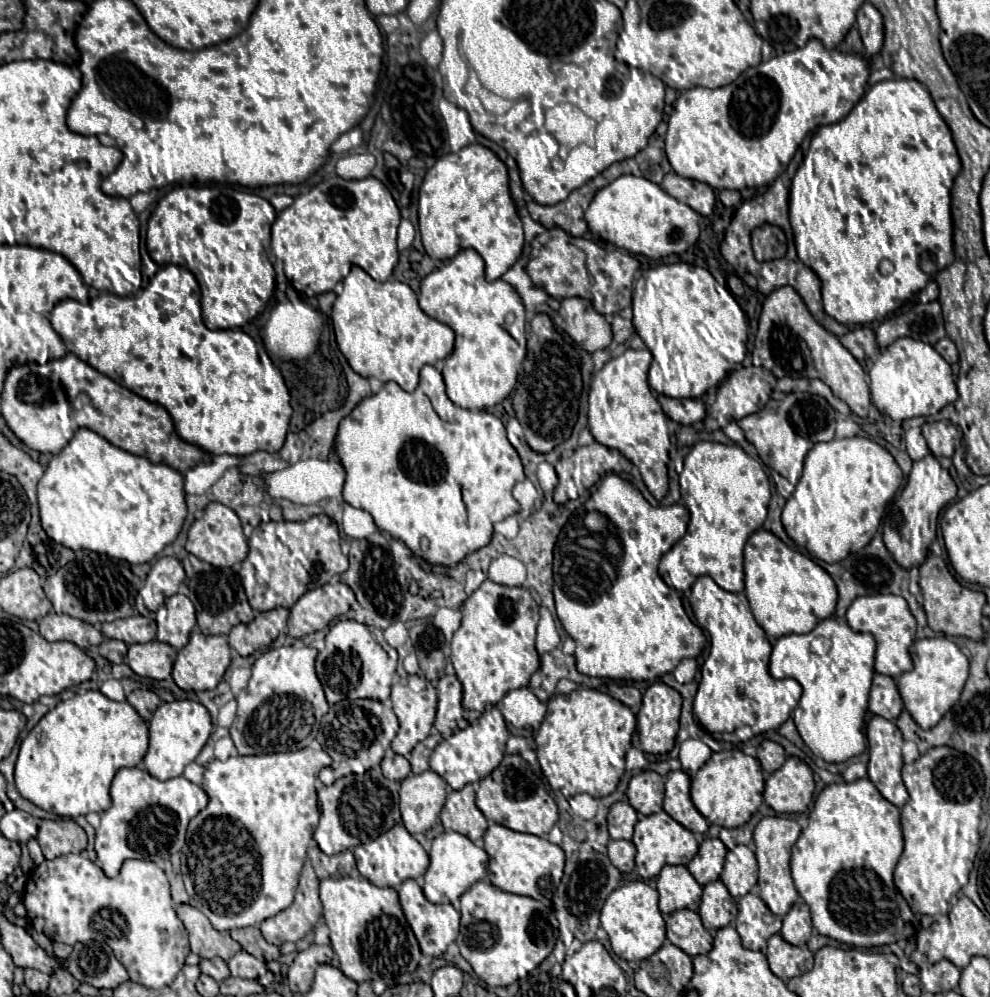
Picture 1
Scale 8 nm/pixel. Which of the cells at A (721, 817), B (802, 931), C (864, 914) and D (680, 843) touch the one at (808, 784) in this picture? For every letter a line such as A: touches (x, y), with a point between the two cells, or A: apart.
A: touches (763, 789)
B: apart
C: touches (812, 800)
D: apart

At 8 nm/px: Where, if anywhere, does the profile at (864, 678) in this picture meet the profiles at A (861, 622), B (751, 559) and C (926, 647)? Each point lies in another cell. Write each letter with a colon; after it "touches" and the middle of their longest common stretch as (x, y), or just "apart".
A: touches (872, 637)
B: touches (803, 633)
C: apart

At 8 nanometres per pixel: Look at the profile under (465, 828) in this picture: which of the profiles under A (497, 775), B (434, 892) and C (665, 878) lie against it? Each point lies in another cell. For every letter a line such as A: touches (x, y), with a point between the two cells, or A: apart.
A: touches (478, 807)
B: touches (463, 834)
C: apart

